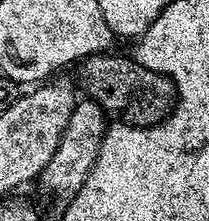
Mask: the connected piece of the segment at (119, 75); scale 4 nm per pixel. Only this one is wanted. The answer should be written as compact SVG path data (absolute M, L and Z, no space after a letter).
M100 52L97 56L87 56L84 60L80 61L79 69L81 68L81 80L80 83L83 85L85 83L85 88L87 91L88 99L94 100L98 106L101 107L102 110L105 111L106 117L116 118L120 123L130 124L131 126L135 126L136 128L145 128L155 126L159 122L163 122L168 116L169 113L173 110L173 105L177 102L177 91L175 90L175 86L173 83L166 78L163 74L155 74L155 70L147 70L147 66L139 66L136 60L130 58L128 55L125 56L113 56L114 54L110 54L109 52Z

